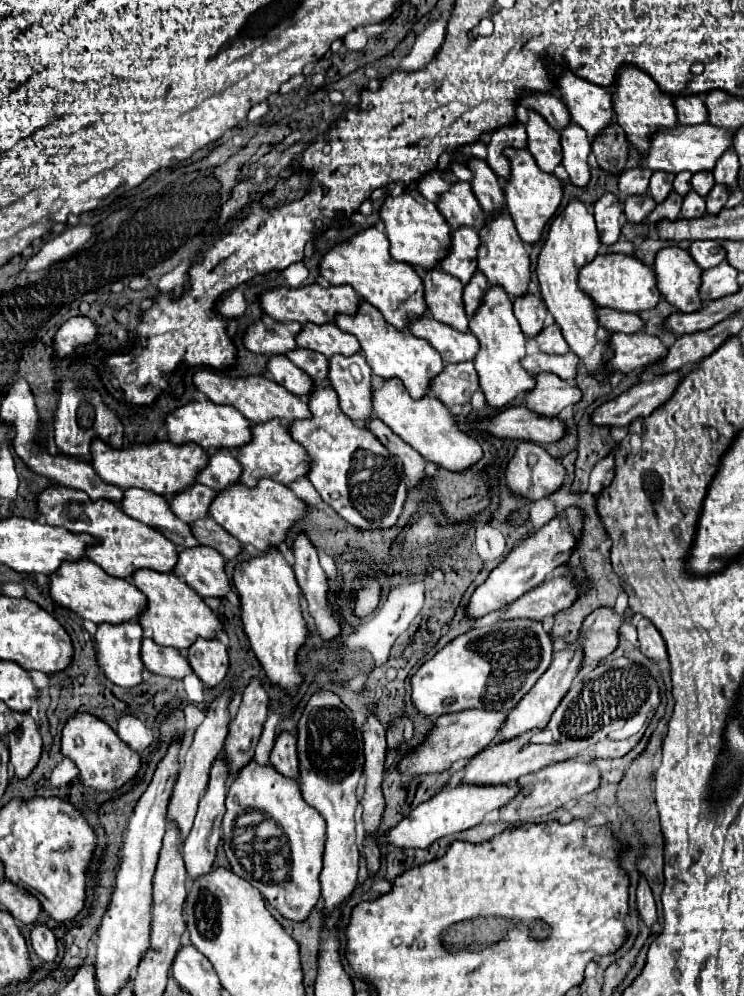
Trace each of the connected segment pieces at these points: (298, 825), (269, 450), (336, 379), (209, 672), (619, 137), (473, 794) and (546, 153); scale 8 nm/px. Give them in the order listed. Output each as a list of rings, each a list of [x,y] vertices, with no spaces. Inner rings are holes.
[[[277,734],[269,754],[269,762],[277,768],[277,772],[275,768],[271,768],[271,764],[261,766],[255,760],[251,760],[251,764],[247,764],[243,772],[237,772],[235,780],[231,782],[227,792],[227,812],[223,816],[223,850],[229,858],[231,870],[237,876],[249,880],[263,894],[263,898],[285,918],[301,922],[309,916],[311,908],[317,904],[321,896],[319,874],[323,862],[327,824],[323,824],[323,816],[319,816],[319,812],[315,812],[315,808],[311,808],[303,800],[297,780],[291,780],[299,778],[297,744],[293,734]],[[253,810],[259,810],[265,814],[265,818],[271,818],[263,820],[265,824],[279,824],[281,834],[277,836],[277,832],[273,832],[271,838],[263,838],[263,834],[255,834],[255,830],[259,830],[259,826],[263,824],[257,822],[255,826],[247,828],[245,836],[235,836],[233,828],[237,818]]]
[[[269,420],[267,424],[251,424],[251,440],[247,442],[245,448],[237,448],[235,454],[243,468],[241,484],[247,484],[249,488],[253,488],[261,478],[271,478],[275,482],[287,484],[297,476],[305,476],[309,470],[305,450],[289,436],[287,424],[283,420]]]
[[[361,354],[331,356],[329,358],[329,384],[339,396],[341,410],[353,422],[365,422],[373,416],[371,408],[371,368]],[[349,364],[359,364],[363,380],[355,382],[349,374]]]
[[[197,638],[187,650],[187,660],[193,672],[207,686],[217,686],[225,678],[229,668],[227,650],[217,638]]]
[[[613,120],[599,136],[593,138],[593,154],[597,158],[597,164],[613,174],[619,174],[625,170],[627,164],[627,136],[623,128]]]
[[[457,784],[447,788],[427,802],[419,804],[409,816],[405,816],[397,826],[387,830],[387,844],[395,848],[429,848],[435,840],[473,828],[483,822],[483,816],[491,810],[505,806],[513,796],[517,796],[517,786],[471,786],[471,784]]]
[[[527,110],[527,150],[533,154],[537,166],[543,172],[553,172],[561,162],[561,144],[559,132],[547,124],[547,120],[533,110]]]

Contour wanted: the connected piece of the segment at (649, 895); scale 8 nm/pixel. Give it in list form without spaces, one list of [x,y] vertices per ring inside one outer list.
[[[639,874],[639,886],[637,886],[637,910],[641,914],[641,918],[653,926],[653,922],[657,920],[657,912],[655,912],[655,900],[653,900],[653,892],[649,888],[649,882],[645,878],[645,874]]]

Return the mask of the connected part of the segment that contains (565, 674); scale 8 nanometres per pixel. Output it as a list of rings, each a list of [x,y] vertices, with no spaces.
[[[575,642],[575,644],[571,644],[567,650],[561,650],[561,652],[553,658],[553,662],[551,662],[551,666],[545,670],[545,674],[543,674],[543,676],[535,682],[535,686],[519,700],[519,704],[507,714],[505,726],[503,726],[503,730],[499,730],[501,740],[505,740],[505,738],[511,740],[513,736],[519,736],[519,734],[523,734],[523,732],[527,732],[527,730],[547,726],[551,714],[555,712],[555,708],[559,706],[559,702],[563,700],[563,696],[567,694],[567,690],[569,690],[573,678],[577,676],[579,666],[581,666],[581,648],[579,648],[579,644]]]

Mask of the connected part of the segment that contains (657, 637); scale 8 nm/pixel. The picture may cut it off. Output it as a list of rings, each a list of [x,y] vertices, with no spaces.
[[[643,618],[643,620],[637,624],[637,630],[639,630],[639,650],[641,650],[649,660],[655,660],[655,662],[667,660],[665,640],[661,638],[661,634],[659,634],[659,630],[653,626],[653,622],[647,620],[647,618]]]

